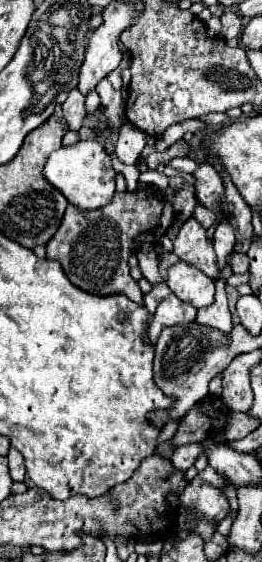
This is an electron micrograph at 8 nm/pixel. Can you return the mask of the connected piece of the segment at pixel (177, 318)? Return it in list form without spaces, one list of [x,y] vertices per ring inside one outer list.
[[[169,294],[167,298],[161,300],[161,304],[157,306],[157,312],[153,314],[153,320],[149,324],[149,338],[151,342],[155,342],[161,334],[161,330],[165,326],[175,326],[175,324],[189,324],[193,322],[197,316],[197,308],[181,302],[175,294]]]

